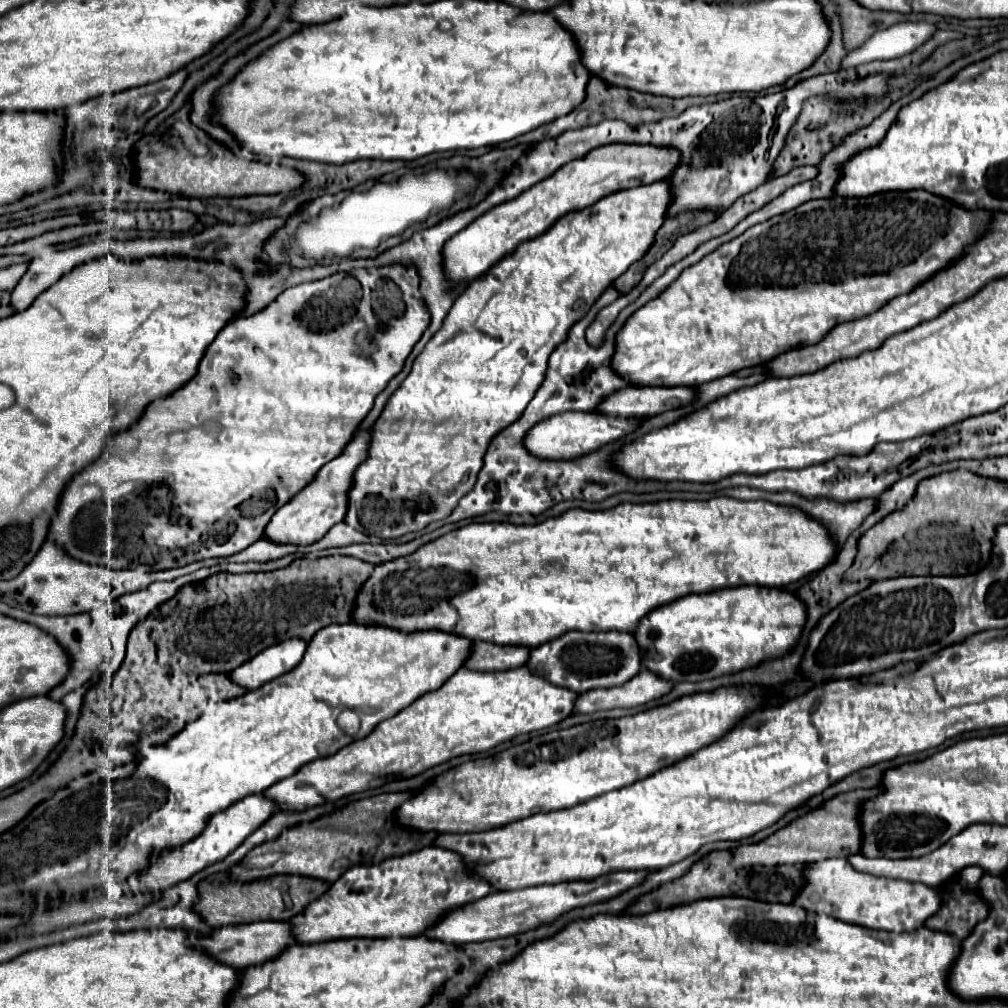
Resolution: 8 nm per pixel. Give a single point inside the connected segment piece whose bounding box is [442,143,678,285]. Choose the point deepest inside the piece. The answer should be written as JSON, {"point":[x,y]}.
{"point":[610,168]}

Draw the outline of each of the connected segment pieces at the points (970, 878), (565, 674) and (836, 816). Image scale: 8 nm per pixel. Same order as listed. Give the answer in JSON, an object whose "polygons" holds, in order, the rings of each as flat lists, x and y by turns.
{"polygons":[[[978,865,966,867,964,871,960,871,960,875,962,875,962,881,960,881,960,885,964,885,964,887,970,887,970,889,976,889,976,885,978,885,978,879,982,877,982,873,984,873,984,869,982,869,982,867,978,867]],[[568,631,562,637,540,645,530,651,526,667,530,673,552,681,558,687,566,687,576,693,584,693,598,687,616,687,626,683,626,679,634,677,640,671,640,649,634,641,632,633,624,631]],[[874,787,874,789,856,789,850,793,840,793,834,799,826,801,818,809,812,809,810,813,798,817,792,821,788,827,776,831,768,839,748,845,748,847,738,847,734,851,738,865,754,867,754,865,784,865,784,863,816,863,832,857,848,857,858,853,862,849,862,823,860,823,860,811,862,803,880,795,884,789]]]}

